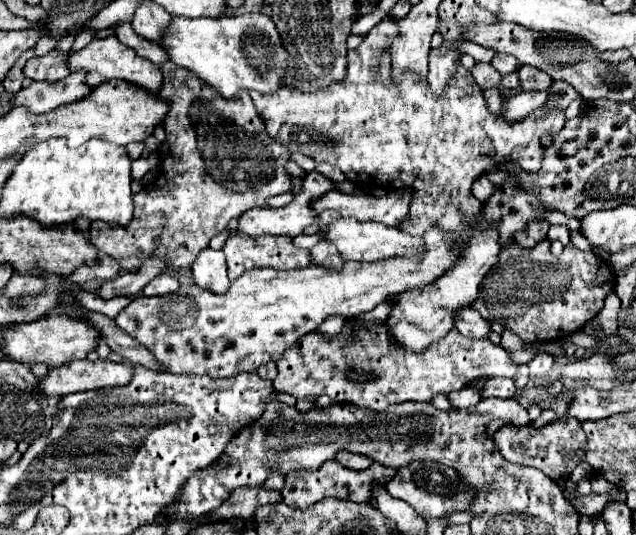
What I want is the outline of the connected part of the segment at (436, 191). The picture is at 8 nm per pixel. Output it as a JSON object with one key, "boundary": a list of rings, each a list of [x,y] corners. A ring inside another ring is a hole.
{"boundary":[[[392,19],[380,21],[360,43],[360,47],[348,51],[348,67],[346,67],[346,79],[342,83],[330,83],[330,87],[316,91],[316,93],[302,93],[294,87],[282,87],[282,91],[260,95],[256,91],[250,91],[250,97],[254,101],[254,107],[258,109],[262,121],[266,123],[266,131],[270,137],[274,137],[278,143],[288,147],[290,151],[300,151],[314,161],[326,161],[332,165],[338,165],[340,171],[346,175],[346,179],[354,183],[362,183],[368,187],[410,187],[414,191],[414,199],[410,201],[410,211],[406,215],[406,223],[398,227],[400,231],[406,231],[408,235],[422,235],[428,227],[440,225],[444,231],[452,227],[452,231],[464,227],[472,215],[480,211],[480,201],[474,199],[471,187],[478,175],[486,173],[490,167],[500,167],[502,163],[518,163],[524,171],[538,171],[542,161],[542,149],[540,149],[540,137],[528,137],[528,129],[536,133],[558,133],[564,123],[564,109],[550,107],[546,113],[532,113],[530,121],[528,117],[518,123],[506,121],[502,115],[494,115],[488,111],[486,101],[482,97],[482,89],[474,81],[468,69],[458,63],[456,73],[452,75],[450,83],[444,87],[440,95],[434,95],[430,91],[428,81],[418,79],[410,69],[404,71],[400,81],[390,81],[390,85],[384,85],[380,79],[380,63],[382,53],[390,53],[392,41],[398,37],[398,23]],[[464,159],[480,159],[486,167],[484,171],[464,171]]]}

